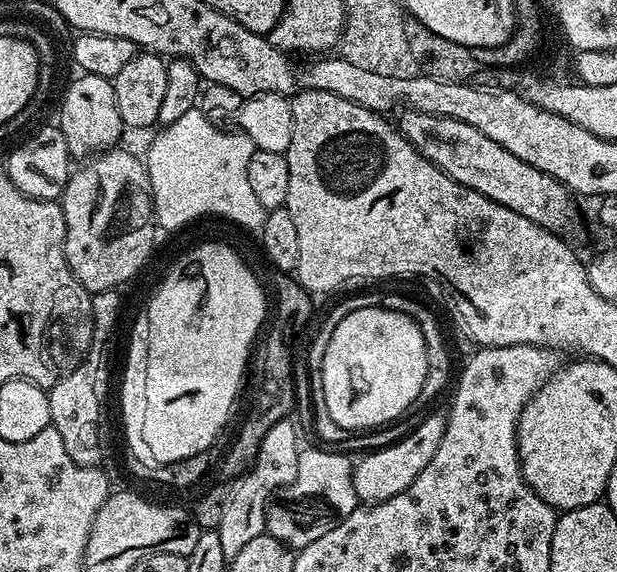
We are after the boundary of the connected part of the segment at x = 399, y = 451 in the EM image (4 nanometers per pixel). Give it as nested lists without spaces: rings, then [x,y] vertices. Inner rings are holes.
[[[432,411],[421,425],[414,427],[414,431],[410,431],[410,435],[406,435],[398,443],[365,452],[361,456],[364,458],[355,462],[352,471],[357,502],[376,505],[406,491],[406,487],[410,487],[410,483],[414,483],[414,479],[422,475],[422,467],[426,467],[426,463],[434,459],[434,451],[438,451],[438,443],[442,443],[442,435],[447,426],[445,414]]]

